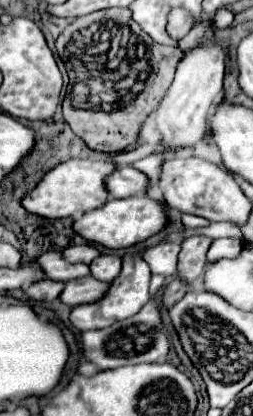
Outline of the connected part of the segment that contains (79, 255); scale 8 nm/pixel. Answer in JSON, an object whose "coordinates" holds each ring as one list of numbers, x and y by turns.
{"coordinates":[[88,243,86,245,66,247,62,253,64,253,66,261,70,261,70,263,86,263,86,265,100,255,100,251,96,247,92,247,92,245,88,245]]}

